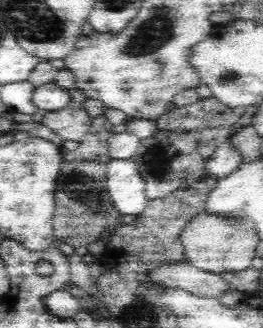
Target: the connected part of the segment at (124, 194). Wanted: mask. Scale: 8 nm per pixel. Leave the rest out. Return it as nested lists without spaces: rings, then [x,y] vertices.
[[[111,159],[106,172],[105,189],[121,214],[138,215],[147,206],[144,178],[131,160]]]

